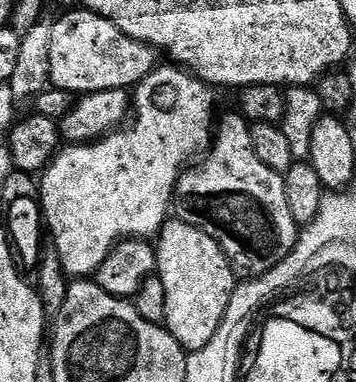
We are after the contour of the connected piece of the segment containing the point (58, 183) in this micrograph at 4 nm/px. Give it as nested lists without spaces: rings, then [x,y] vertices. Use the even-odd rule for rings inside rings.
[[[166,65],[146,74],[134,87],[129,117],[122,126],[93,142],[64,145],[41,175],[37,198],[42,213],[49,216],[45,226],[51,229],[55,241],[53,251],[72,279],[83,280],[94,275],[117,242],[129,238],[154,239],[168,221],[180,176],[213,141],[216,91],[186,69]]]

